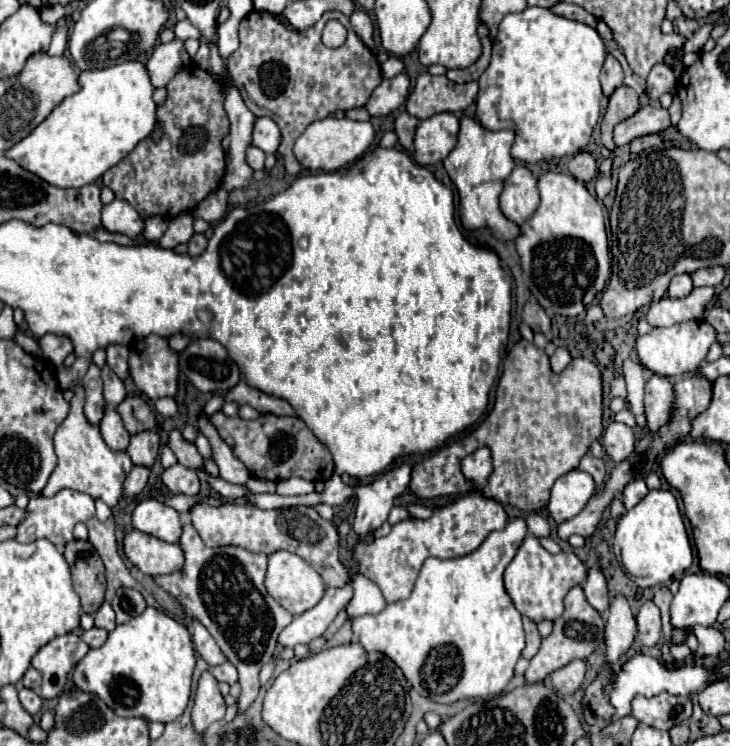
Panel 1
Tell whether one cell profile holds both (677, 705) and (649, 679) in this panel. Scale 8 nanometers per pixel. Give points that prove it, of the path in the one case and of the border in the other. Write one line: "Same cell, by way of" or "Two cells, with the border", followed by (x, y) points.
Two cells, with the border (631, 715), (632, 700), (638, 696), (653, 698), (658, 696), (658, 694), (667, 692), (671, 695), (690, 697)

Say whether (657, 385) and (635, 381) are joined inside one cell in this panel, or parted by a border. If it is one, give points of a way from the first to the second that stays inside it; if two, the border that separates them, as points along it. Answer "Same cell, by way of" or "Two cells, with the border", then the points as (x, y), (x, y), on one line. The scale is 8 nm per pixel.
Two cells, with the border (647, 378), (644, 398), (645, 413), (647, 418), (647, 429)

